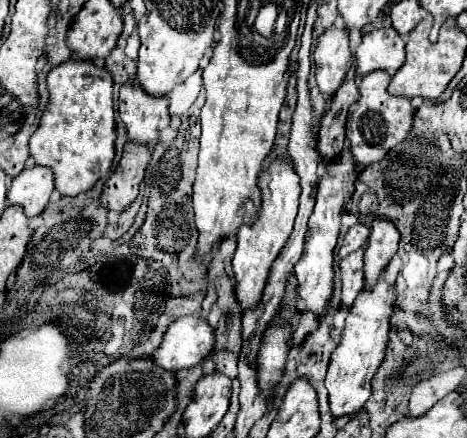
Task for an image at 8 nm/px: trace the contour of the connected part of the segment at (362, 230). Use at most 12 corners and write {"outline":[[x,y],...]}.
{"outline":[[355,224],[345,234],[341,258],[363,248],[369,238],[365,224]]}

